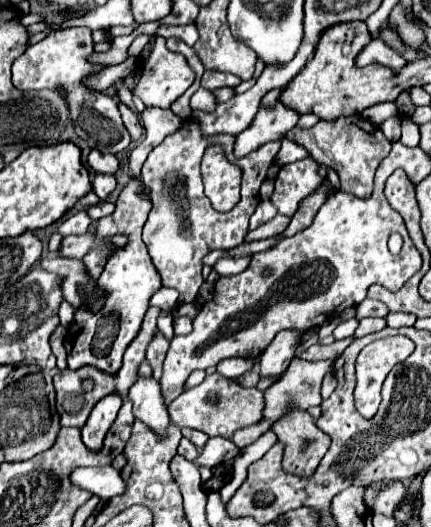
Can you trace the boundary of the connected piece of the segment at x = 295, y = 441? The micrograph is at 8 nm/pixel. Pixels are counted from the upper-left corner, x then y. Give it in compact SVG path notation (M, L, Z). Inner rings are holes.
M304 410L286 414L272 430L284 444L282 468L298 478L310 478L330 446L330 436L322 434L316 428L314 418Z

